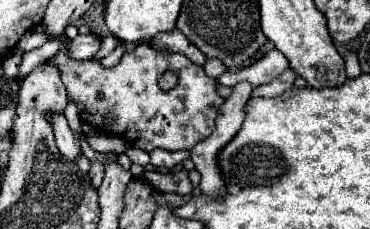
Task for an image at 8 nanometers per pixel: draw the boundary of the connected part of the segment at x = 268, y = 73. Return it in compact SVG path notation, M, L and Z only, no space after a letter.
M271 49L265 57L261 57L259 61L255 61L253 65L249 67L243 67L239 71L227 71L223 73L217 81L221 85L227 85L227 87L235 87L237 83L241 81L247 81L251 83L253 87L259 87L259 85L265 85L265 83L271 83L275 77L279 77L283 71L287 69L287 59L281 51L277 49Z

